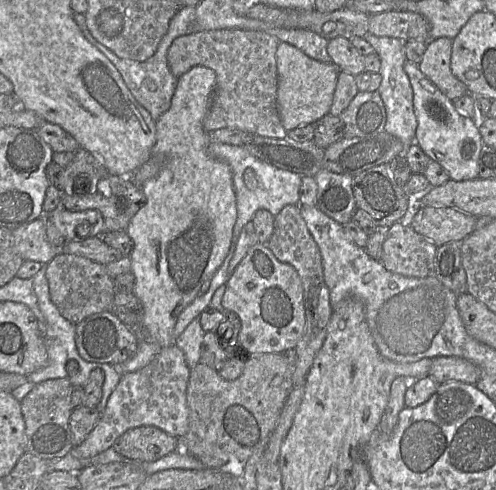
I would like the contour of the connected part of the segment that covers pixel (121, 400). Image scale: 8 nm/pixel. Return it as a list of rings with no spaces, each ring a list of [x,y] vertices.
[[[172,344],[163,347],[143,368],[123,373],[94,429],[69,453],[85,463],[112,447],[127,430],[139,426],[154,426],[182,439],[189,428],[187,388],[190,370],[183,351]]]

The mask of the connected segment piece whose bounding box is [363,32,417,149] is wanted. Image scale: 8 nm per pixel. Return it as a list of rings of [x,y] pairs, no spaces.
[[[369,32],[363,38],[373,46],[375,53],[379,55],[381,60],[379,74],[382,76],[382,81],[377,91],[383,100],[386,110],[385,131],[398,138],[407,149],[415,142],[417,119],[414,114],[413,89],[404,70],[406,61],[405,42],[398,38],[377,37]]]

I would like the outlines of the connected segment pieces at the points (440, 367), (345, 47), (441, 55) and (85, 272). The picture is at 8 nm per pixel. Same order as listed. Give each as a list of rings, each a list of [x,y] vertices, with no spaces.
[[[436,357],[432,359],[428,377],[439,384],[446,381],[460,381],[475,385],[480,378],[480,369],[464,358]]]
[[[336,37],[328,41],[327,52],[342,72],[356,76],[365,72],[365,56],[347,38]]]
[[[451,38],[428,40],[422,61],[418,64],[423,74],[450,100],[469,94],[467,86],[451,71]]]
[[[60,252],[44,267],[51,301],[61,315],[74,325],[93,314],[111,311],[117,290],[115,277],[108,273],[106,265],[83,256]]]

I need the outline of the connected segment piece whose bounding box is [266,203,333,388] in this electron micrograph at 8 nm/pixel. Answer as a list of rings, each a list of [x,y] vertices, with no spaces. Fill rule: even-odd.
[[[299,203],[287,205],[275,216],[274,231],[266,245],[278,260],[292,265],[302,281],[306,324],[304,334],[295,347],[297,357],[293,368],[292,385],[293,388],[304,386],[306,375],[325,341],[333,307],[324,280],[321,252],[301,215]]]

